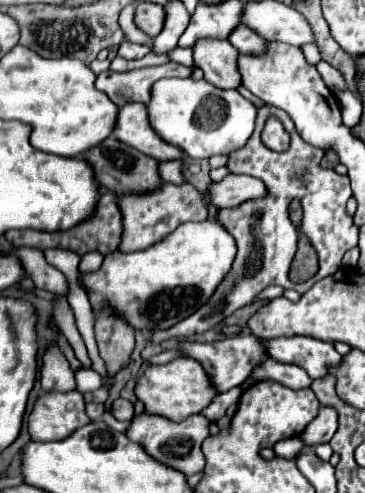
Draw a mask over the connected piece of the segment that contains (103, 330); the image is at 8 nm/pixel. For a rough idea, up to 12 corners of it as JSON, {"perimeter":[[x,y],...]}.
{"perimeter":[[103,309],[95,319],[107,381],[85,401],[105,403],[115,373],[131,357],[133,329]]}

